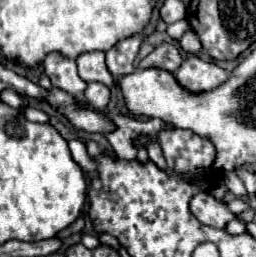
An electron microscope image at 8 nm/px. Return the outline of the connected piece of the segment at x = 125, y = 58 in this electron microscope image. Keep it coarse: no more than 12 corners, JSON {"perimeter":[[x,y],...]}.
{"perimeter":[[141,36],[117,42],[105,52],[113,76],[133,72]]}

